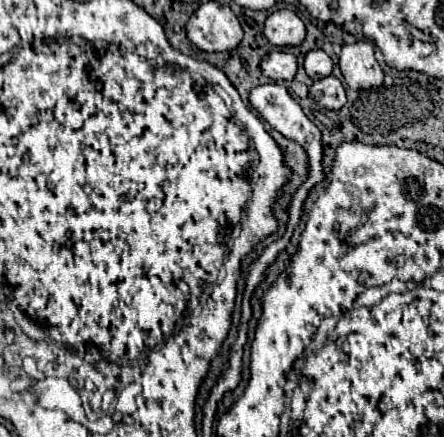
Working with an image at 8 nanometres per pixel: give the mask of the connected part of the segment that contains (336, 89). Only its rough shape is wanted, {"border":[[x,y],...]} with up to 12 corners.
{"border":[[333,75],[315,81],[309,93],[321,107],[341,109],[345,89]]}

